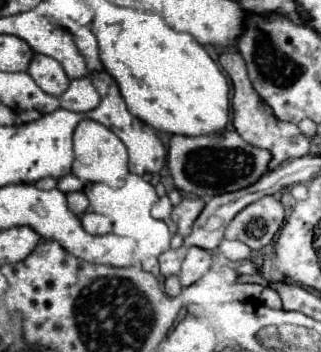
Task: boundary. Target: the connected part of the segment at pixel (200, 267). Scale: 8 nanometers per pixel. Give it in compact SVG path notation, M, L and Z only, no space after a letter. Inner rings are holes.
M189 247L187 251L187 257L183 261L183 267L181 267L181 273L179 273L179 279L181 279L181 285L183 287L189 287L193 285L197 279L201 279L209 269L211 269L211 255L209 251L205 249L199 249L199 247Z

